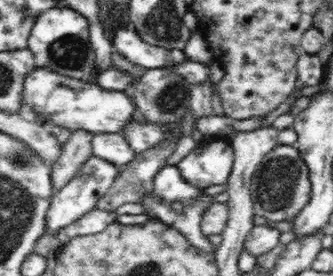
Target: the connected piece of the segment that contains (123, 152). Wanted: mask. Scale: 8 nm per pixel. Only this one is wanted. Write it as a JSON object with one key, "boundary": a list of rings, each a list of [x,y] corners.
{"boundary":[[[98,133],[92,134],[93,154],[101,157],[115,166],[122,166],[130,163],[136,157],[128,140],[122,133]]]}

